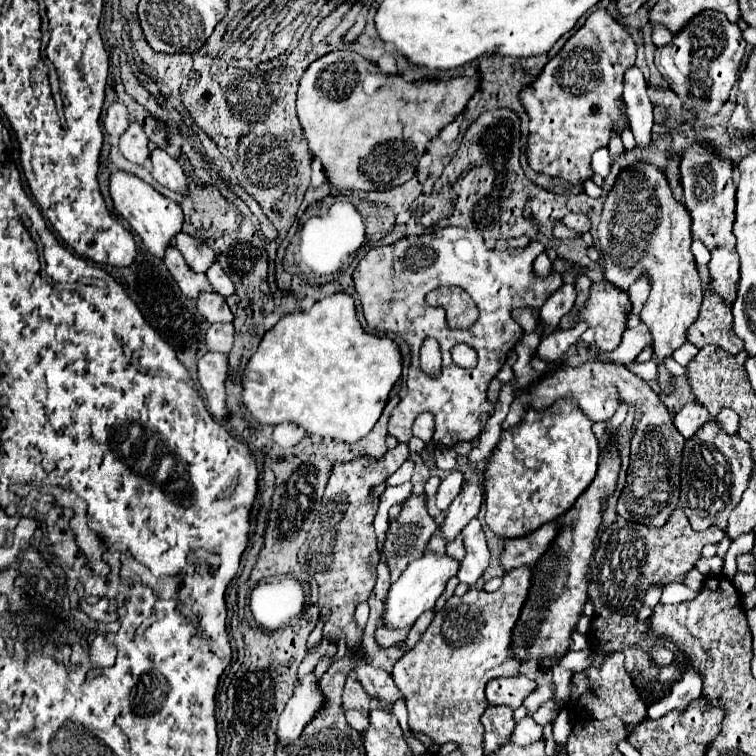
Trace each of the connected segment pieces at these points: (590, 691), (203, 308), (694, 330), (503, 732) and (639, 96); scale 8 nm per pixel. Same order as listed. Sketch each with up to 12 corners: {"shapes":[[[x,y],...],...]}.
{"shapes":[[[623,652],[573,674],[569,708],[629,726],[647,718]],[[201,292],[197,312],[209,324],[231,322],[225,298]],[[709,286],[687,340],[739,354],[743,342],[731,330],[731,306]],[[487,706],[481,716],[485,754],[509,742],[513,710]],[[637,66],[625,70],[623,100],[637,144],[651,142],[653,102]]]}

